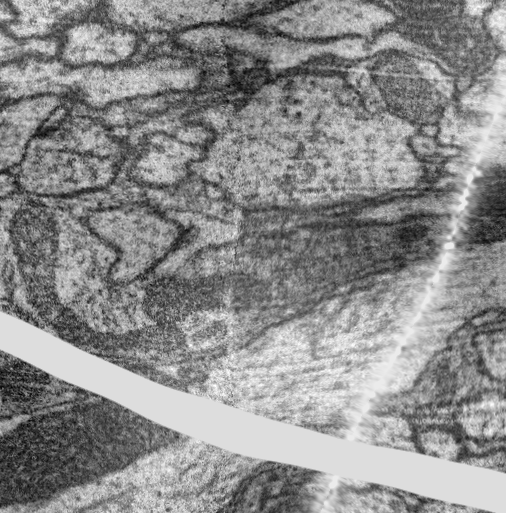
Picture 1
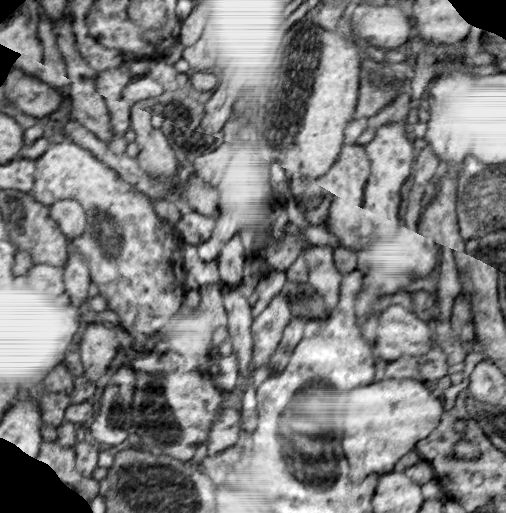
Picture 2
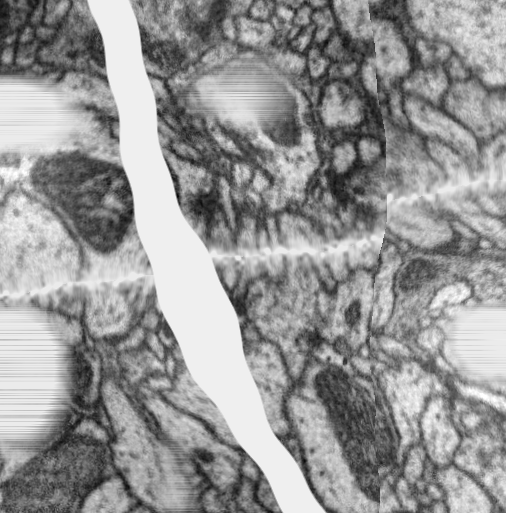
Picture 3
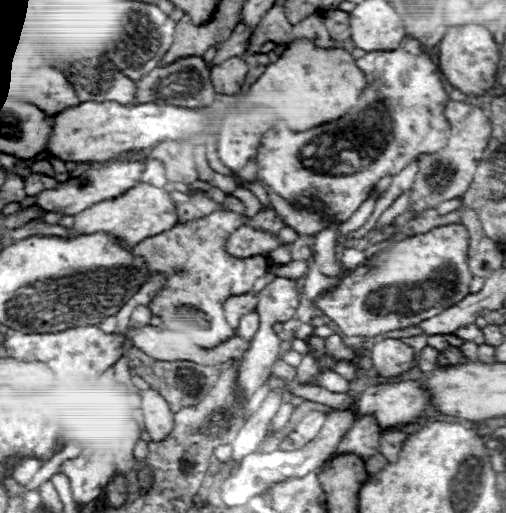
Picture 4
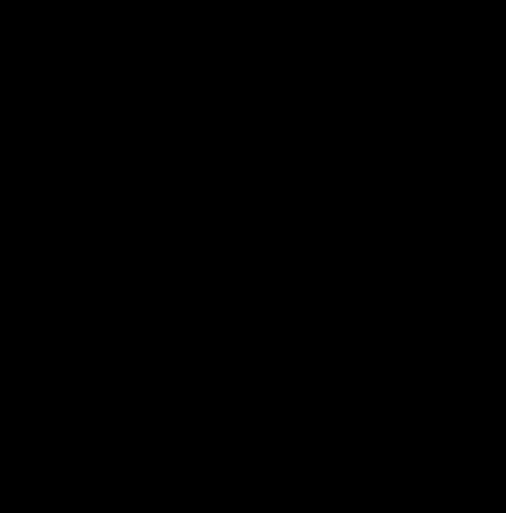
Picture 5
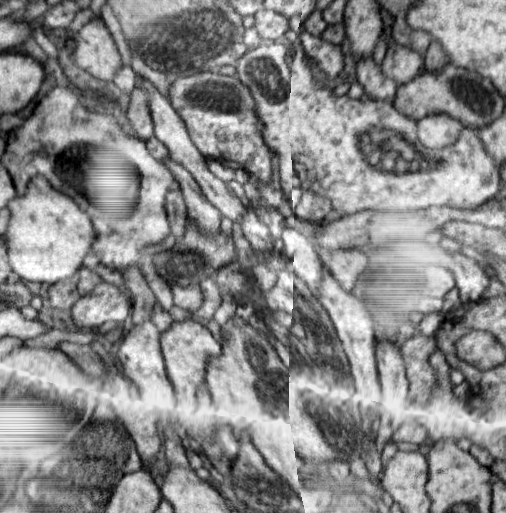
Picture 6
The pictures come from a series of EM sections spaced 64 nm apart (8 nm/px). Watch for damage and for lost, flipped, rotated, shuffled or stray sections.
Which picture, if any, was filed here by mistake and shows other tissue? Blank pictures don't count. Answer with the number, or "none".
1

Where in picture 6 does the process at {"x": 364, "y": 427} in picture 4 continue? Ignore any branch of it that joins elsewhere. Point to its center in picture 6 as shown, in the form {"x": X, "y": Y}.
{"x": 401, "y": 62}

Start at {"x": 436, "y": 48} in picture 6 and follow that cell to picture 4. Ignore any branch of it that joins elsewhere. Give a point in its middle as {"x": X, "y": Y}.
{"x": 376, "y": 463}

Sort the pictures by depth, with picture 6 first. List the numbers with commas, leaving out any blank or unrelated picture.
6, 2, 3, 4

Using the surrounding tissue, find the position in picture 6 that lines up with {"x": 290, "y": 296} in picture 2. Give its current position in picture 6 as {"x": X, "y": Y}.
{"x": 203, "y": 257}

